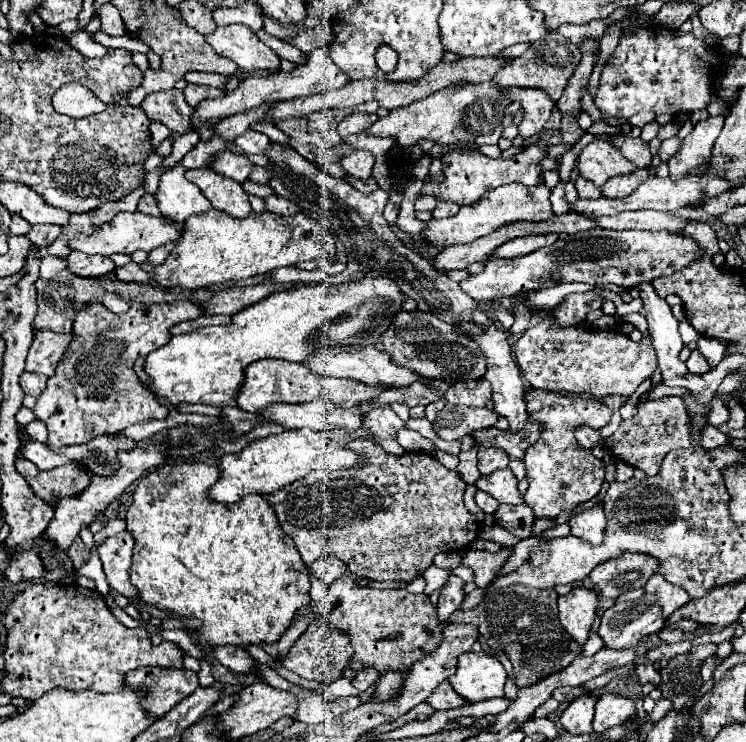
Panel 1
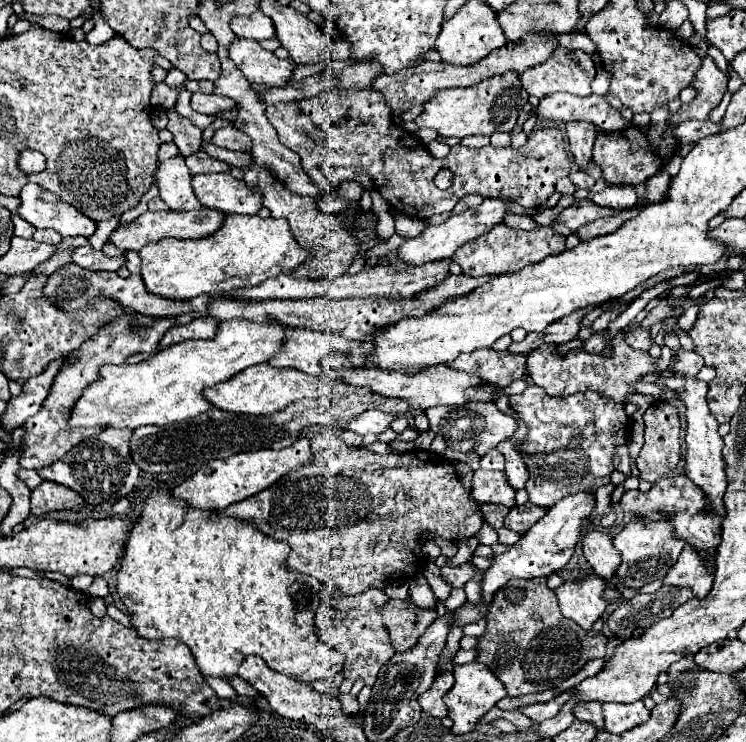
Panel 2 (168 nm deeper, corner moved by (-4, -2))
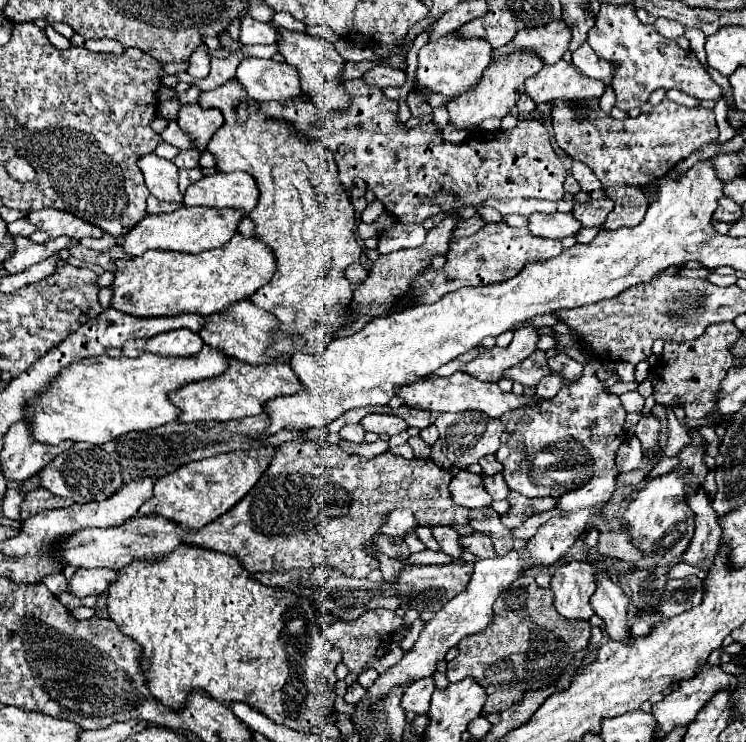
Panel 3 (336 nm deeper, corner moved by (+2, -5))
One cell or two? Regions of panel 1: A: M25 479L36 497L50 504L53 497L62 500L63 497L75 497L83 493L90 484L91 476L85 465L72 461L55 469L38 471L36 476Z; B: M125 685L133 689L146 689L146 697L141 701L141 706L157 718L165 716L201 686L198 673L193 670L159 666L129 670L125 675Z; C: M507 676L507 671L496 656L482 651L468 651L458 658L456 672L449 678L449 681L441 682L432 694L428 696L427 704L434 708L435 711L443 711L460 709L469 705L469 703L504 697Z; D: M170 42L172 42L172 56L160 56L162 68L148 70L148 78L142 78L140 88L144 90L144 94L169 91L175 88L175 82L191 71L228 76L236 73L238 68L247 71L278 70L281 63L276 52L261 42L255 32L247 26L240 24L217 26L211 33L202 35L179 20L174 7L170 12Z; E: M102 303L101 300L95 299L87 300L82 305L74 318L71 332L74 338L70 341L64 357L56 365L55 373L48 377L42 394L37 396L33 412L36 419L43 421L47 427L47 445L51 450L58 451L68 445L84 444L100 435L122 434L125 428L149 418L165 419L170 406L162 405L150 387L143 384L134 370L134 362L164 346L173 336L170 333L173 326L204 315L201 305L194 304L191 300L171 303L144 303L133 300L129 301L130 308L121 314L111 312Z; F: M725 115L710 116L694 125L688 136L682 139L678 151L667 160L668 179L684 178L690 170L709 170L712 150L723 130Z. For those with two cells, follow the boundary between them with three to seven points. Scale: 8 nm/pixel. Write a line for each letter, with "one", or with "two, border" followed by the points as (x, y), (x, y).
A: one
B: one
C: two, border (449, 680), (451, 687), (468, 703)
D: two, border (205, 35), (205, 41), (217, 53), (228, 57), (238, 67)
E: one
F: one

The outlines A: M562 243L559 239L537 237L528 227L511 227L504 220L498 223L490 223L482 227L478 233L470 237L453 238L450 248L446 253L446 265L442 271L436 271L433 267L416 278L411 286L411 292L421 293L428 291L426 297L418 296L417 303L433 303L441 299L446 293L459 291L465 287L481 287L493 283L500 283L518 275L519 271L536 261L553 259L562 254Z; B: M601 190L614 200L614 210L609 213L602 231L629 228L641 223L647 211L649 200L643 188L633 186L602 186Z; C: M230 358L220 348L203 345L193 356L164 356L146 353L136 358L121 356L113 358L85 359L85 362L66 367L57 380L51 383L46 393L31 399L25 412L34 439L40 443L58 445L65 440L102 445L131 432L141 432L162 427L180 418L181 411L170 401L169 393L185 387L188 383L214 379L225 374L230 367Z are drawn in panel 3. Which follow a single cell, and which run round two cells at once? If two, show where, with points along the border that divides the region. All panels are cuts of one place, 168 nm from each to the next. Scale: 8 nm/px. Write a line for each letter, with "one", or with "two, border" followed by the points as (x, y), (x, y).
A: one
B: one
C: one

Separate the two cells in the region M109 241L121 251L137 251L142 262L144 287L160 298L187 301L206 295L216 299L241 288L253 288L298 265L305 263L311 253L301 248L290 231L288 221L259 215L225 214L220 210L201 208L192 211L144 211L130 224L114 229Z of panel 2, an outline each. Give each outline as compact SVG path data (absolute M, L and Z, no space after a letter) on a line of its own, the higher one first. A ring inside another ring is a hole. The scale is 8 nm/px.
M201 208L192 211L144 211L130 224L114 229L110 233L109 241L121 251L127 253L130 251L138 251L139 248L150 244L151 242L159 242L162 239L202 239L212 236L222 227L225 213L220 210Z
M225 214L222 227L208 238L162 239L139 248L137 252L142 262L141 278L148 292L160 298L177 301L193 300L201 295L216 299L233 290L256 287L266 279L271 279L292 268L296 269L311 255L296 242L287 220L239 214Z

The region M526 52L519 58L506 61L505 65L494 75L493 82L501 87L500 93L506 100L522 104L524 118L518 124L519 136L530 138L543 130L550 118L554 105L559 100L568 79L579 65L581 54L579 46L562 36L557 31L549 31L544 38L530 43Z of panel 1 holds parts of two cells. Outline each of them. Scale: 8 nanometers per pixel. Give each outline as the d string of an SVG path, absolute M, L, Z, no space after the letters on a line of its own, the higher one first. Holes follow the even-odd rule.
M549 31L544 38L530 43L526 52L519 58L506 61L505 65L494 75L493 82L498 87L535 88L543 90L547 96L557 103L568 79L579 65L581 54L579 46L562 36L557 31Z
M506 87L501 88L500 93L506 100L522 104L524 118L517 126L519 136L524 139L543 130L556 104L543 90L535 88Z

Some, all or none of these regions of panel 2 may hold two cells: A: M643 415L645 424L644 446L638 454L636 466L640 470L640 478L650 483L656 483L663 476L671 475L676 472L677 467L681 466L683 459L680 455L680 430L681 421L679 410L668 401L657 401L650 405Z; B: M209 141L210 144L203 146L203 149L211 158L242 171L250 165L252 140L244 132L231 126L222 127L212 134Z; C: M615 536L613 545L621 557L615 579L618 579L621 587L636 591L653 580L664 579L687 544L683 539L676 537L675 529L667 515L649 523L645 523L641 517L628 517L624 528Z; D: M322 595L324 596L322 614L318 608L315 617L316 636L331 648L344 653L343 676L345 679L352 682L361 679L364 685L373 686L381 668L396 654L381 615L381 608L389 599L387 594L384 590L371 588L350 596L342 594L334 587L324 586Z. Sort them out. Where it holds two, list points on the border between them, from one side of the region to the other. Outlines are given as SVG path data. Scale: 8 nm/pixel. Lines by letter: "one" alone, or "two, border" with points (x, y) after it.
A: one
B: two, border (210, 144), (231, 150), (241, 151), (247, 149), (249, 151)
C: one
D: one

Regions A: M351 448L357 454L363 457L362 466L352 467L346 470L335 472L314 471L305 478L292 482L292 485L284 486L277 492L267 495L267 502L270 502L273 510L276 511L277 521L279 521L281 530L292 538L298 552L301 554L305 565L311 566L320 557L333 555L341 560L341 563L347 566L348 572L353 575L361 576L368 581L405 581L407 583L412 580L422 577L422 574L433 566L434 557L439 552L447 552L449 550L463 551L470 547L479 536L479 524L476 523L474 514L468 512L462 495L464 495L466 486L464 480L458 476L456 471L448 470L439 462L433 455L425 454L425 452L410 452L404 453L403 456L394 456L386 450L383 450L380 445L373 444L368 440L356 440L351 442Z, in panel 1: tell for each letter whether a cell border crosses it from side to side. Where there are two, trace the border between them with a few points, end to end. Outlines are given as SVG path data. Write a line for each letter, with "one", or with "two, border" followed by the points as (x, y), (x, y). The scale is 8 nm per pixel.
A: one

